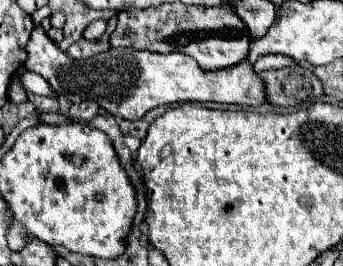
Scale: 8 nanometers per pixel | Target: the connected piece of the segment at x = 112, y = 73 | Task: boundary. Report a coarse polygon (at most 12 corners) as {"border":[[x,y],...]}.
{"border":[[41,26],[25,68],[71,102],[139,120],[175,102],[259,106],[245,60],[213,72],[181,52],[73,60]]}

